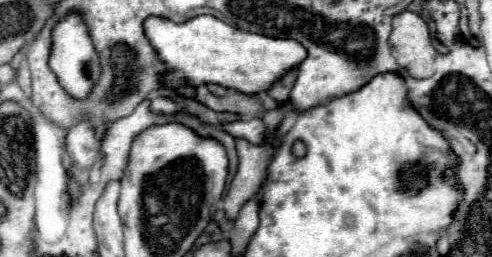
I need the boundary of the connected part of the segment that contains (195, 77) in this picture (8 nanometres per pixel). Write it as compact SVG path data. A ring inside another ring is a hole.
M152 16L144 22L144 30L168 70L182 72L192 86L212 82L248 96L268 92L280 76L298 68L300 60L308 56L308 50L298 40L242 32L214 16L196 16L184 24Z

